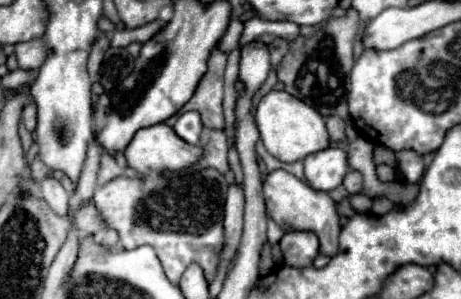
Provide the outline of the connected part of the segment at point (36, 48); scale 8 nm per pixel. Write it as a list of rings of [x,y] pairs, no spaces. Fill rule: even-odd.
[[[42,38],[16,44],[16,58],[18,58],[20,68],[40,68],[46,56],[48,56],[48,48]]]

